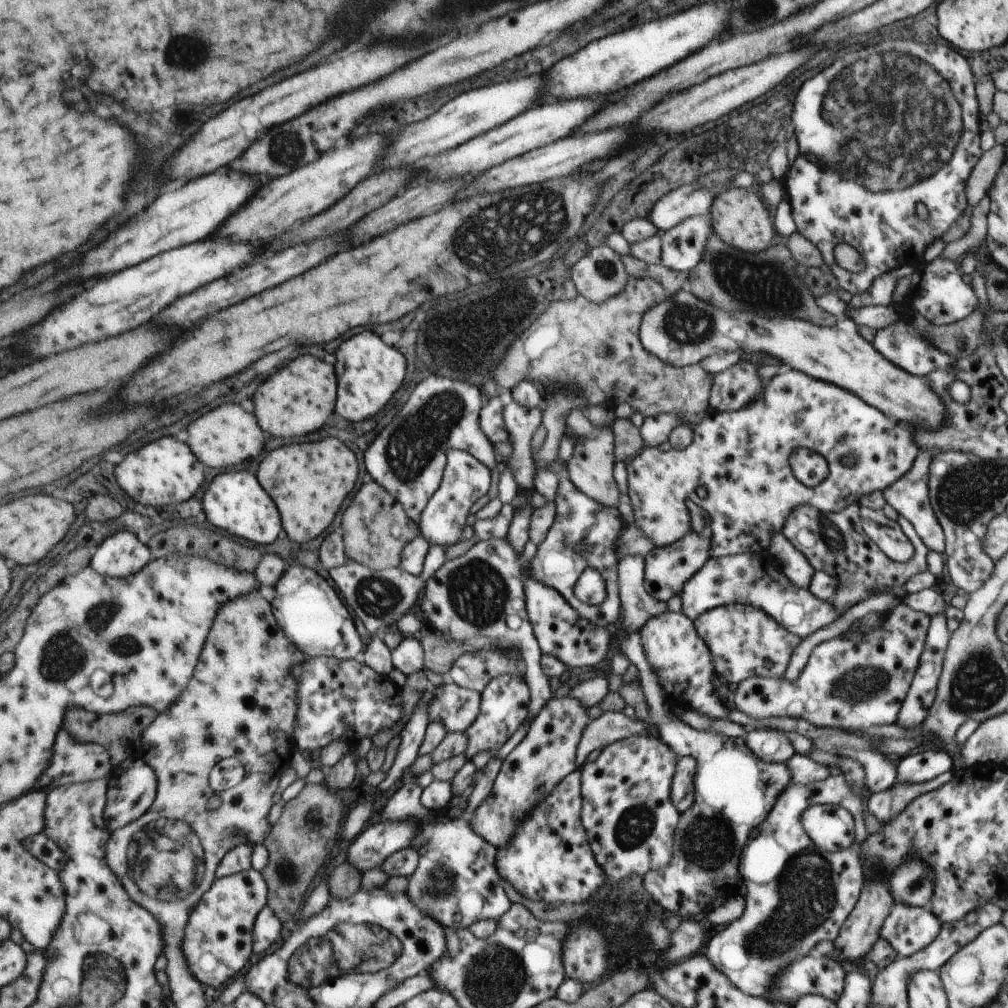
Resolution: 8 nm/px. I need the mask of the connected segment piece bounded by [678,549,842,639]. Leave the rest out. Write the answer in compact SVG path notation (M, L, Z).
M767 550L759 553L742 553L723 557L709 557L707 563L696 573L678 595L680 612L695 623L697 616L715 608L738 603L748 605L773 617L794 636L804 639L824 626L829 626L841 616L831 603L818 600L808 589L796 588L785 578L773 556Z

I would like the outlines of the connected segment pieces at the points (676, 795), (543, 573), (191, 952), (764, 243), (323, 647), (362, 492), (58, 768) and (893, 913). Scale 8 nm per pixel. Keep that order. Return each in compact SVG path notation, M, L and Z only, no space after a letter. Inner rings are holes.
M691 756L677 758L675 772L671 780L671 792L669 798L678 812L684 812L691 807L694 800L694 776L695 762Z
M561 475L558 479L554 501L555 519L543 542L536 545L536 553L528 564L528 574L535 580L540 580L541 584L556 589L558 593L570 600L572 608L587 624L603 628L614 627L621 614L615 549L616 540L625 523L615 507L605 507L591 497L587 497L565 475ZM586 567L593 568L604 581L606 596L603 603L598 606L581 603L575 596L570 596L570 590Z
M256 869L217 877L213 887L192 911L186 929L184 952L192 972L203 985L217 989L249 964L254 954L255 924L269 900L265 880Z
M729 187L716 193L708 213L714 236L719 237L725 245L731 245L743 253L762 252L769 247L773 238L771 220L759 198L753 194L753 188Z
M305 566L288 567L277 586L270 592L272 611L284 628L285 634L297 648L309 657L337 657L353 659L363 648L347 606L339 594L316 570Z
M374 480L357 488L345 516L342 516L342 527L348 560L382 571L399 567L404 548L419 534L419 524L413 524L411 518L407 518L403 512L401 504L385 492L380 484L375 484Z
M61 730L61 736L57 738L57 750L55 750L50 766L45 773L37 780L33 790L49 793L61 785L71 785L91 781L94 779L109 779L119 770L112 764L112 757L107 748L99 745L97 742L75 743L72 737Z
M895 901L887 917L883 920L878 936L893 948L897 956L907 957L932 943L940 935L940 926L939 918L931 910Z

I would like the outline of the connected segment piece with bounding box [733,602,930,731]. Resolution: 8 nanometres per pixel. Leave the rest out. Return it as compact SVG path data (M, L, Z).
M902 602L893 610L881 614L880 617L882 624L879 629L863 634L845 632L837 638L823 641L814 647L800 676L794 682L788 682L783 676L755 676L737 683L735 696L733 696L735 709L753 719L788 717L805 720L818 728L834 727L843 731L872 730L875 727L888 727L895 724L925 646L930 617L923 612L911 610Z

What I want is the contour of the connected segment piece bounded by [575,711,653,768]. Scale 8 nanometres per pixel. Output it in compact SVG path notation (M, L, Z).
M627 711L604 712L583 728L576 748L575 764L577 768L581 767L588 754L595 749L602 749L632 735L651 736L652 730L651 722L633 720Z

